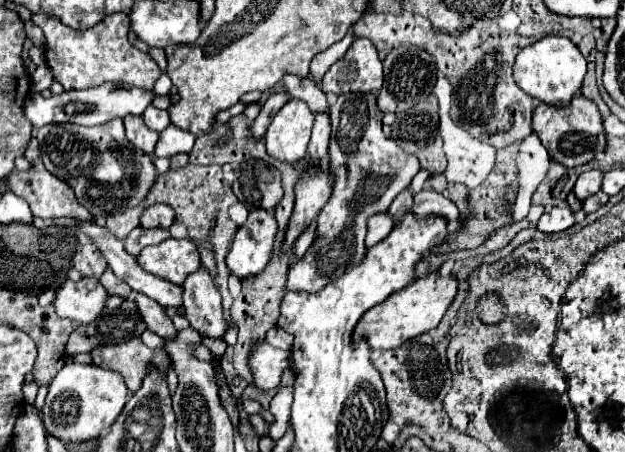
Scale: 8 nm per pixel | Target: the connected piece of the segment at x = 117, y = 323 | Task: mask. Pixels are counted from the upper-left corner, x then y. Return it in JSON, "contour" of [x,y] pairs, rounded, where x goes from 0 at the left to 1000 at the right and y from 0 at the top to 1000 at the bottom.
{"contour":[[[202,662],[189,684],[160,697],[150,715],[128,719],[109,750],[102,768],[106,790],[118,790],[128,781],[144,781],[154,768],[189,763],[211,746],[224,746],[234,719],[214,675],[214,666]]]}

